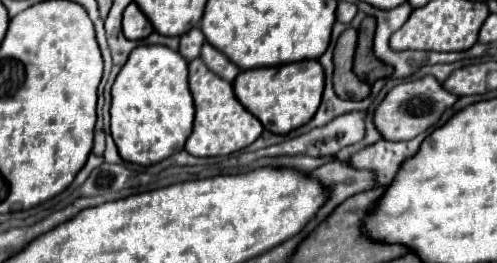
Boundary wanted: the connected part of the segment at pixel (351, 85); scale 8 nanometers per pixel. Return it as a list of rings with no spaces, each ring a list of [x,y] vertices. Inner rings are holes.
[[[347,28],[339,36],[333,52],[333,64],[335,64],[333,88],[335,88],[335,94],[343,100],[363,100],[365,96],[369,96],[369,84],[361,82],[353,74],[355,46],[357,46],[357,30]]]

